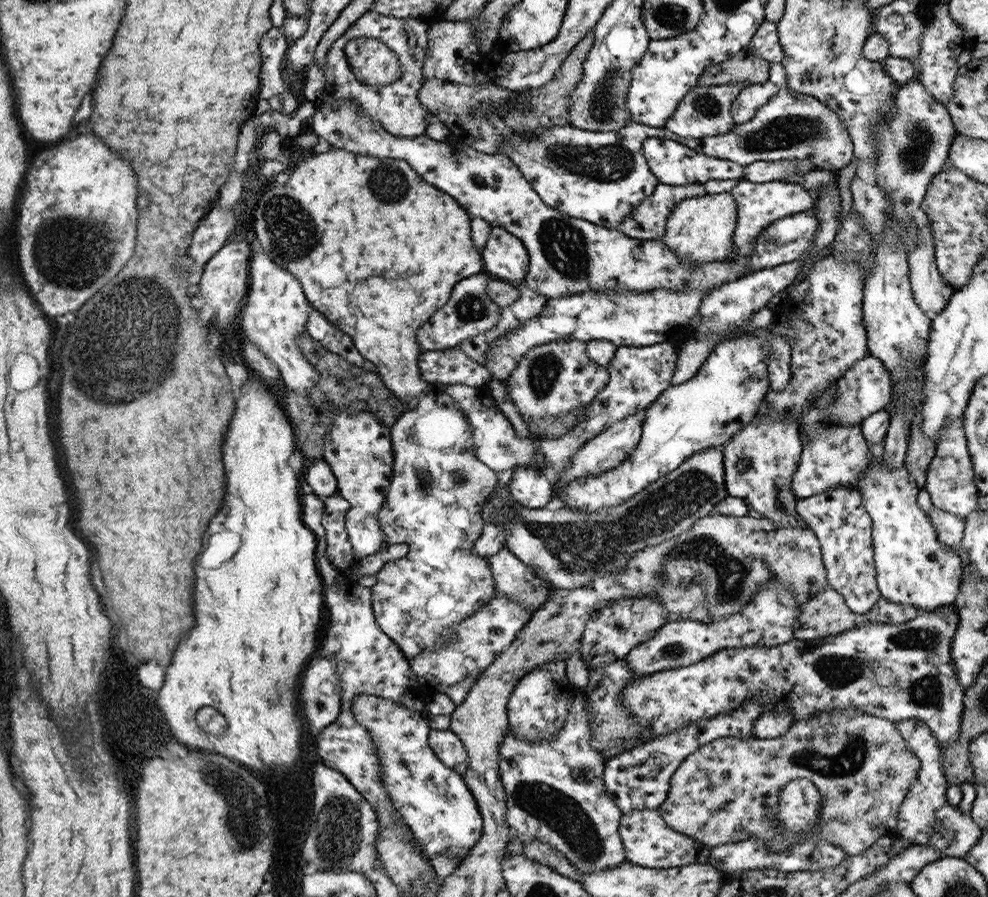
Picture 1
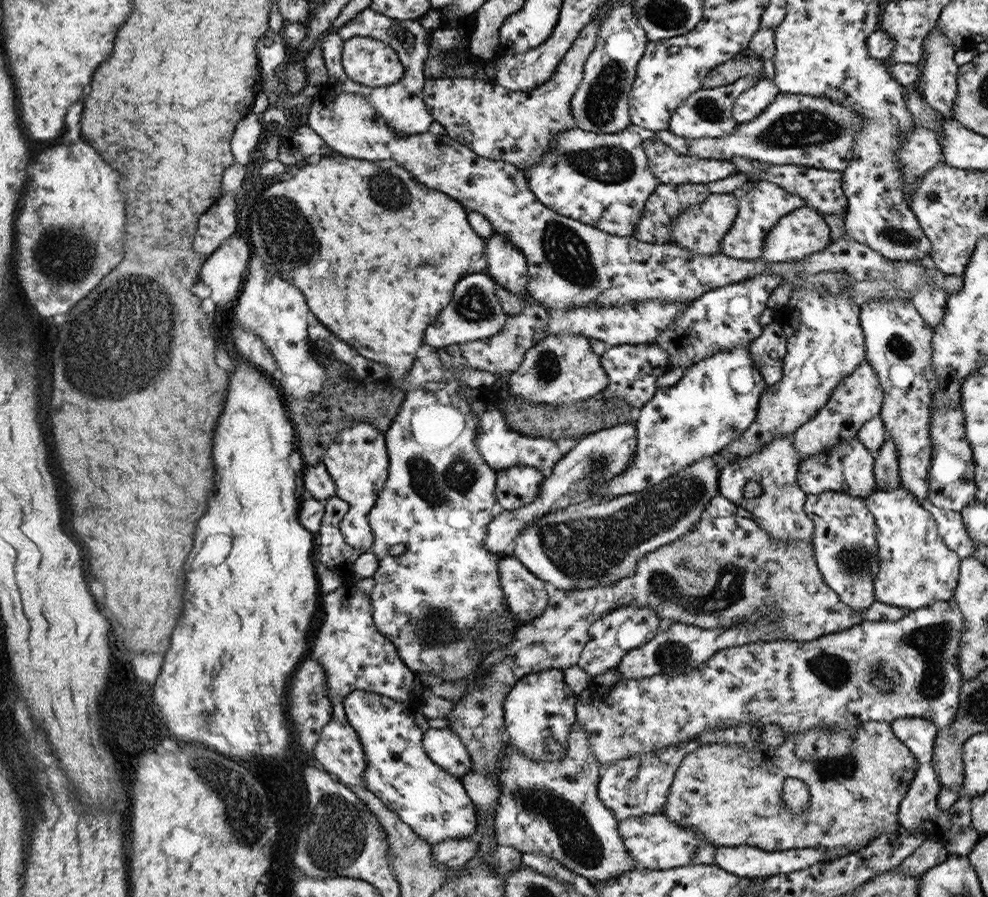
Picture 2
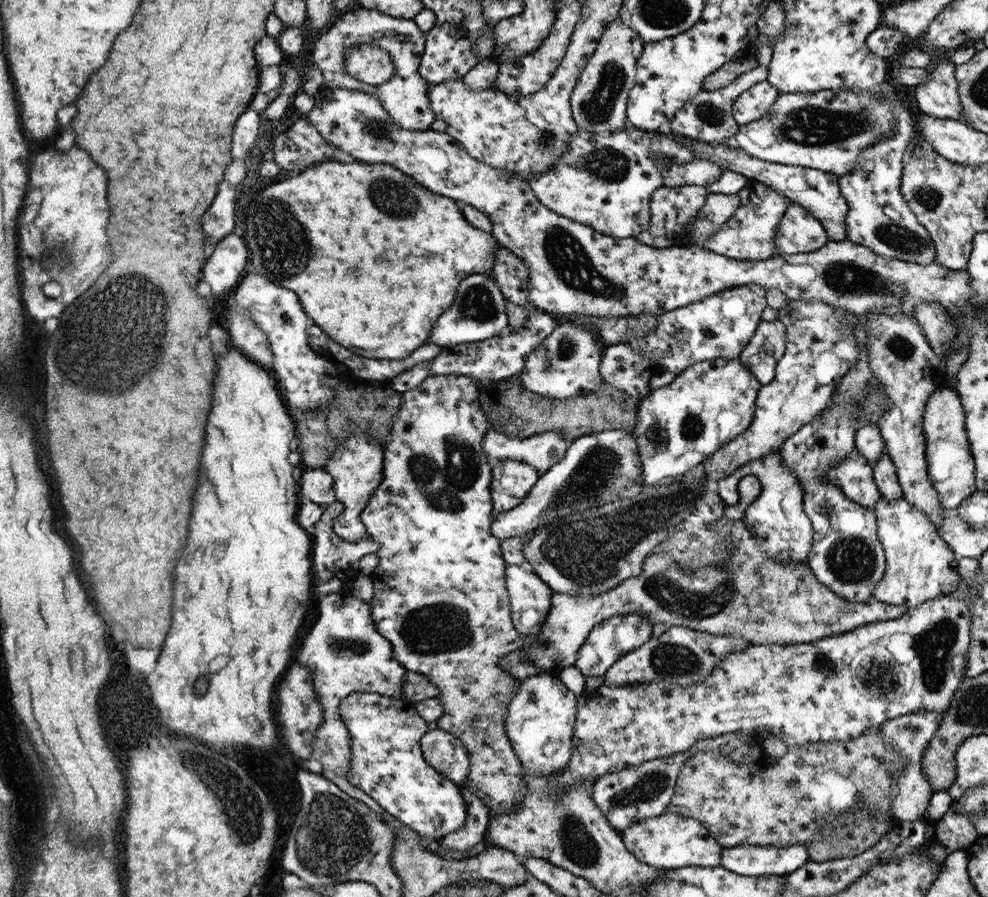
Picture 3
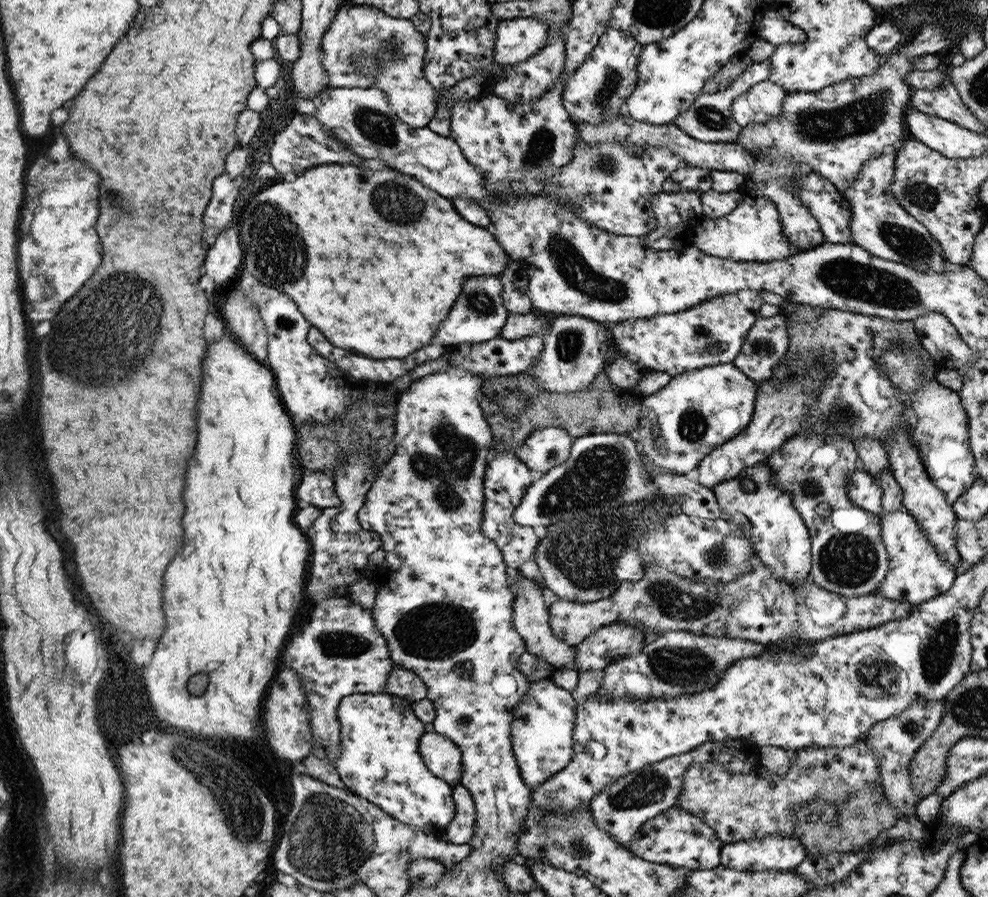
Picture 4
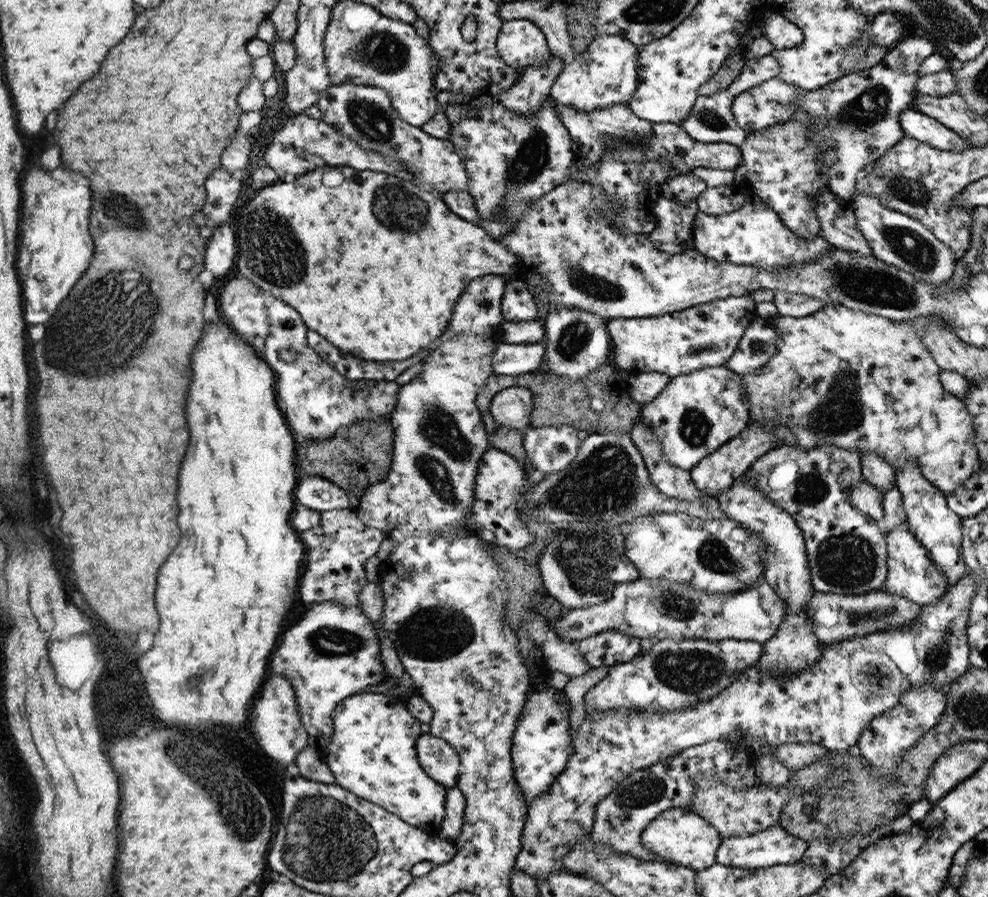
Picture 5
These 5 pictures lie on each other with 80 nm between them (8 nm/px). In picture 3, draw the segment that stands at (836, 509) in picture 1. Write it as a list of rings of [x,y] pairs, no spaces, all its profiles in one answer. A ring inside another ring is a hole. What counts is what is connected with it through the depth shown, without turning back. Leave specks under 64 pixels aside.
[[[861,392],[860,398],[862,398],[860,403],[858,403],[858,399],[850,399],[840,405],[829,406],[819,417],[794,433],[780,448],[781,454],[784,455],[785,466],[789,466],[789,470],[793,470],[801,489],[804,490],[805,513],[809,515],[813,523],[813,547],[807,560],[808,565],[818,580],[854,606],[866,602],[872,596],[877,582],[885,576],[885,565],[888,564],[880,536],[877,534],[877,514],[872,512],[869,507],[854,502],[836,483],[825,479],[829,470],[842,462],[855,449],[855,434],[860,428],[858,420],[863,420],[864,410],[866,410],[867,397],[864,392]]]

